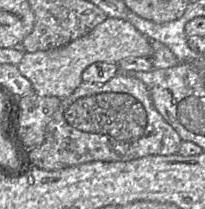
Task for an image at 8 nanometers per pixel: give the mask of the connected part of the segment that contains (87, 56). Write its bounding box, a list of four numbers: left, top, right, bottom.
[17,17,153,98]

